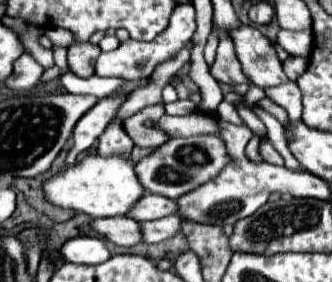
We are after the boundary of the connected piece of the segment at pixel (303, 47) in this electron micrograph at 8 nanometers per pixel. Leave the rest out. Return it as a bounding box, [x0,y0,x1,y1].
[277,29,314,57]

